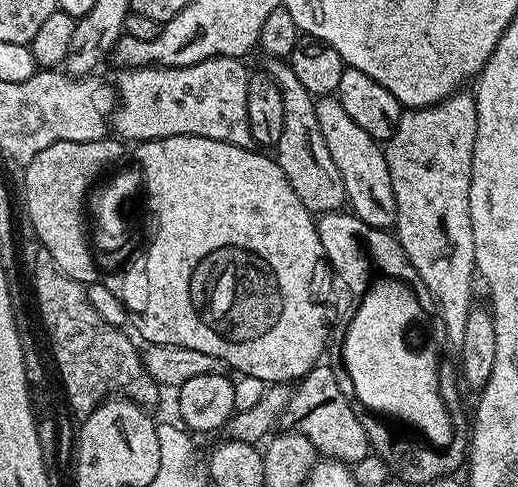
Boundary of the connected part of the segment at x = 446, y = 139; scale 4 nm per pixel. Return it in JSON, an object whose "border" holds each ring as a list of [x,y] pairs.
{"border":[[[463,94],[450,95],[448,99],[442,99],[431,107],[404,110],[393,137],[385,143],[389,181],[393,181],[393,197],[397,201],[394,234],[403,246],[403,254],[409,257],[413,269],[417,269],[425,289],[429,289],[431,303],[439,310],[443,331],[455,345],[458,345],[461,337],[465,337],[465,320],[473,306],[471,294],[475,291],[475,283],[477,287],[473,225],[469,217],[469,185],[475,156],[477,105],[474,94]]]}

